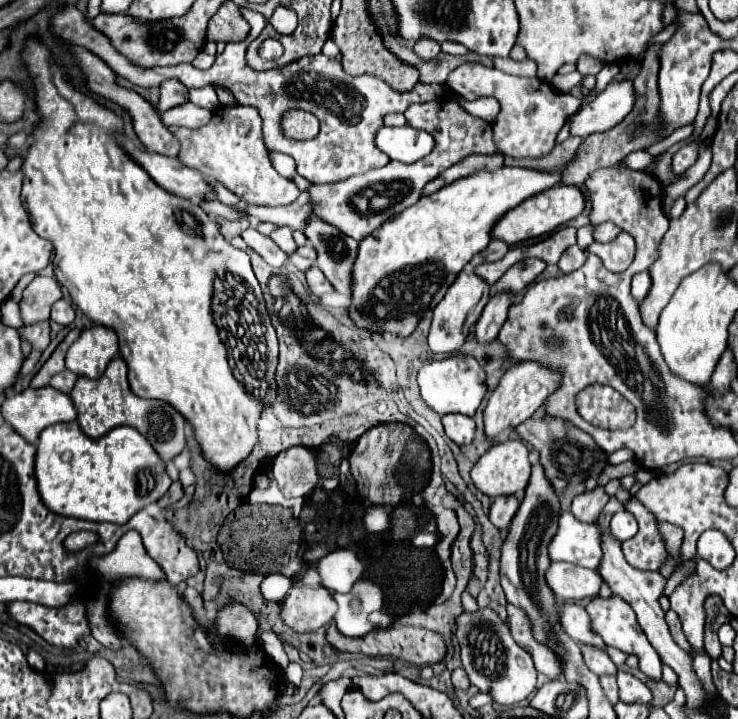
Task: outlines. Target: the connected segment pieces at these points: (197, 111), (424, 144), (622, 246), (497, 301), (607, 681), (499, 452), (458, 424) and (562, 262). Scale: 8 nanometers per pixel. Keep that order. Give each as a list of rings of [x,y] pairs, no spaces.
[[[191,101],[177,105],[169,111],[165,111],[161,115],[165,119],[165,125],[179,125],[179,127],[189,127],[189,129],[199,129],[203,125],[207,125],[213,117],[213,113],[209,109],[197,107]]]
[[[411,125],[379,129],[375,143],[393,161],[401,161],[401,163],[419,161],[425,155],[429,155],[435,147],[433,135],[421,129],[413,129]]]
[[[619,233],[609,243],[593,243],[589,245],[589,251],[595,253],[599,259],[603,259],[603,265],[609,271],[625,271],[635,255],[635,241],[627,233]]]
[[[497,293],[483,309],[477,325],[475,325],[475,339],[479,343],[491,343],[497,339],[501,325],[507,319],[507,307],[511,305],[511,293]]]
[[[601,677],[601,687],[603,687],[603,691],[605,691],[605,697],[609,699],[609,703],[617,703],[617,701],[619,701],[615,677]]]
[[[505,441],[505,443],[495,443],[493,447],[489,447],[473,465],[471,469],[471,479],[475,483],[475,487],[489,495],[489,497],[497,497],[497,495],[511,495],[519,489],[527,487],[529,475],[531,475],[531,463],[527,459],[529,451],[521,441]]]
[[[445,415],[443,427],[447,437],[457,445],[469,445],[475,439],[475,421],[465,415]]]
[[[571,245],[571,247],[561,255],[561,259],[559,259],[559,269],[561,269],[563,273],[571,273],[571,271],[579,269],[579,267],[585,263],[585,259],[587,259],[585,251],[581,251],[577,245]]]

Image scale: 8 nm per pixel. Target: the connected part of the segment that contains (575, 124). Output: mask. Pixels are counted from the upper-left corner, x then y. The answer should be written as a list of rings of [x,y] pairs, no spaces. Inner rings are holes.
[[[611,81],[605,91],[601,91],[591,103],[581,107],[581,111],[571,121],[571,135],[587,137],[591,133],[603,133],[623,121],[635,105],[633,81]]]

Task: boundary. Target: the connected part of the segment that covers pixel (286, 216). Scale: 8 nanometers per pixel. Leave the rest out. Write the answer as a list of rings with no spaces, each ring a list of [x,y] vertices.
[[[301,193],[295,203],[285,205],[285,207],[255,207],[255,205],[243,205],[245,211],[259,221],[269,221],[277,225],[287,225],[291,229],[303,231],[307,221],[315,217],[313,213],[313,203],[307,193]]]

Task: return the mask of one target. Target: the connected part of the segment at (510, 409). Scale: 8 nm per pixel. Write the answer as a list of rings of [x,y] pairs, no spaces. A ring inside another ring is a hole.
[[[519,361],[513,363],[511,369],[505,371],[505,375],[499,381],[499,387],[491,393],[489,403],[485,407],[485,433],[489,437],[497,437],[505,429],[513,429],[519,423],[527,421],[539,407],[545,405],[549,395],[561,387],[561,371],[543,367],[535,361]]]

